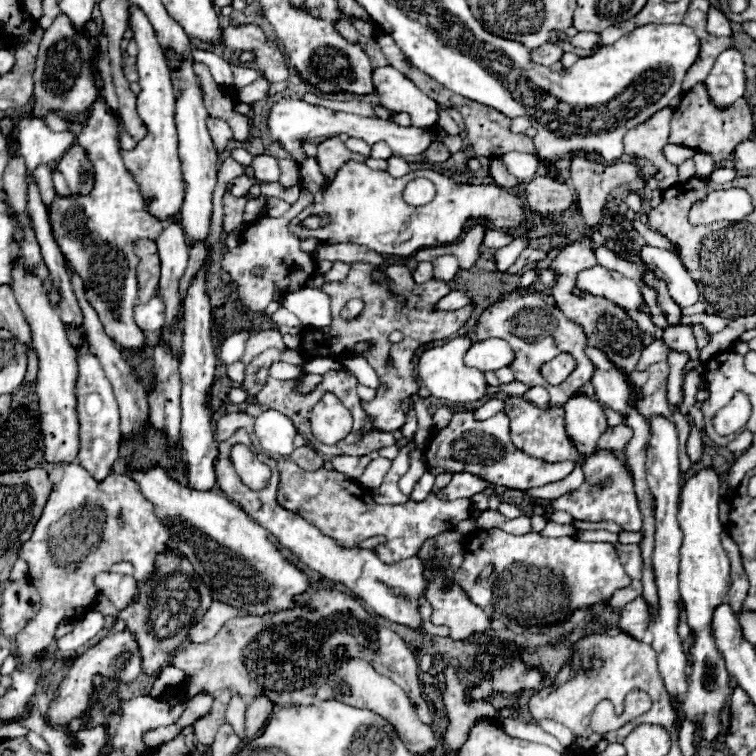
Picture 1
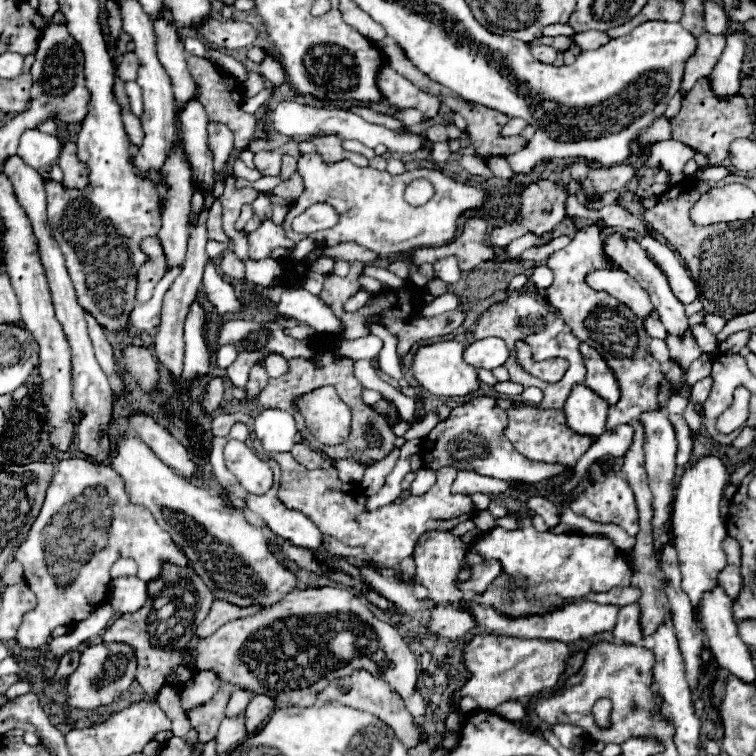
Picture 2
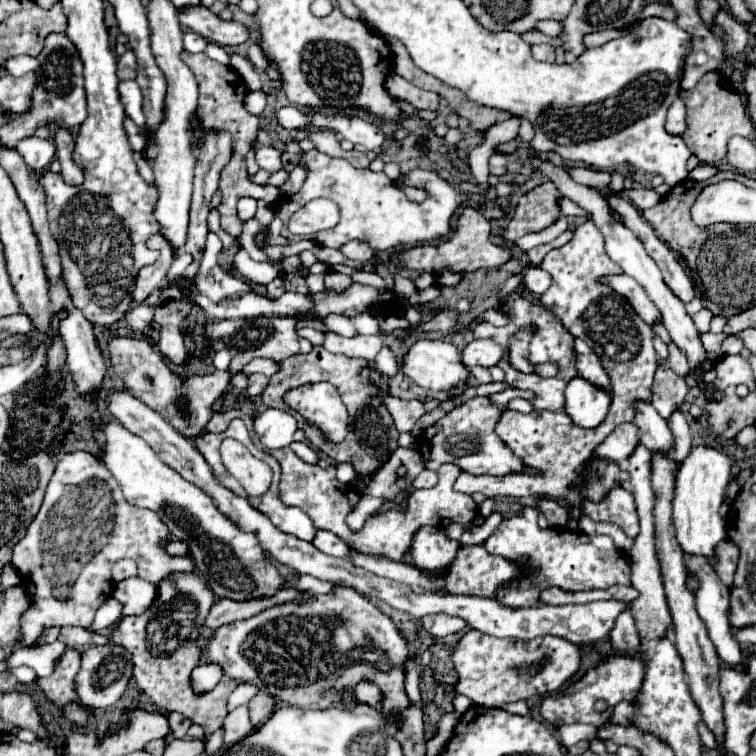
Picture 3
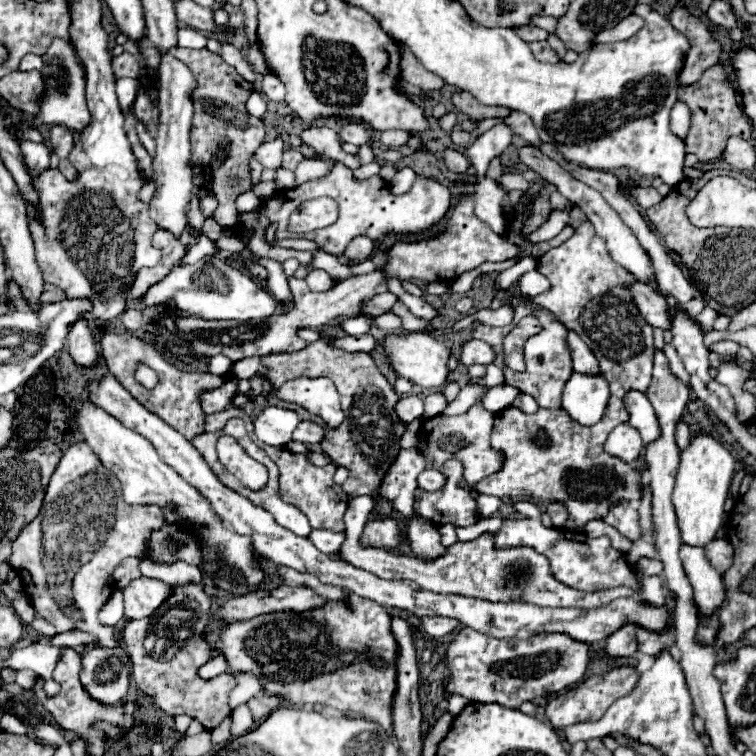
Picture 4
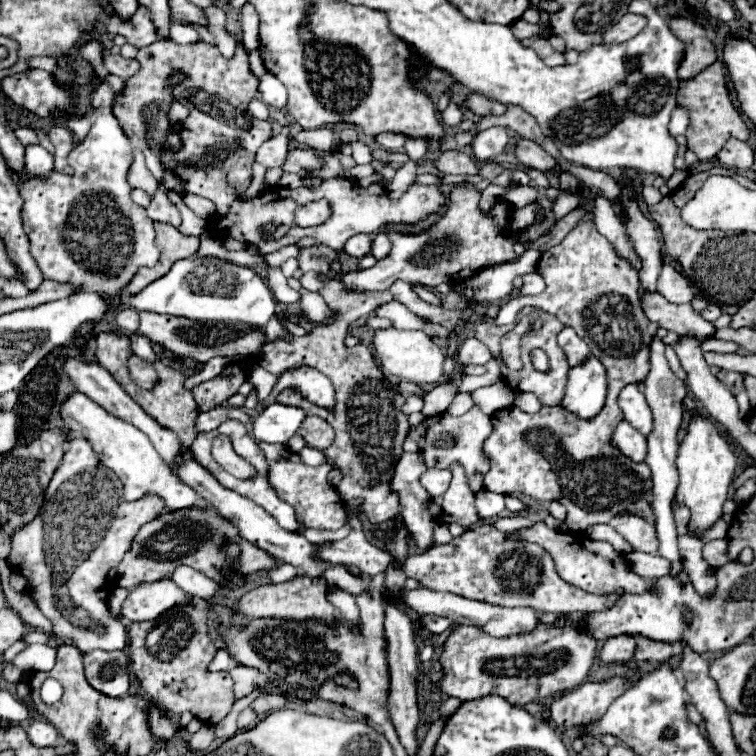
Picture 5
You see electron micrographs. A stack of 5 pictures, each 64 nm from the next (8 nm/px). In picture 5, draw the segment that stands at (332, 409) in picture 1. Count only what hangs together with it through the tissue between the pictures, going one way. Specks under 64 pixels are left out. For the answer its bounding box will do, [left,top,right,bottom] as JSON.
[264,366,334,406]

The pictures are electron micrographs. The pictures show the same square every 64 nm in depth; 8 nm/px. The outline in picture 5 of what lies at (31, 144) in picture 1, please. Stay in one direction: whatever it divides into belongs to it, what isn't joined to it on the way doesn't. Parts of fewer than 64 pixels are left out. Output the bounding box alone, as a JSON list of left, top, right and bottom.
[24,144,54,178]

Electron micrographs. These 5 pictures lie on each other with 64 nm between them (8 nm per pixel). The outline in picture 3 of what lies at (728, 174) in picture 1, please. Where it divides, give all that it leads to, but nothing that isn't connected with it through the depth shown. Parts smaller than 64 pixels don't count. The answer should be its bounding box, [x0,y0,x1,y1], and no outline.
[688,165,719,181]

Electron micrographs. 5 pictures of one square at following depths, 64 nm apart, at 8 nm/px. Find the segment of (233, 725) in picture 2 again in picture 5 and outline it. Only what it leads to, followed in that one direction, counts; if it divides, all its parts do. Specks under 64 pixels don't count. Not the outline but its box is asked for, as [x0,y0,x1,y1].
[238,708,256,728]

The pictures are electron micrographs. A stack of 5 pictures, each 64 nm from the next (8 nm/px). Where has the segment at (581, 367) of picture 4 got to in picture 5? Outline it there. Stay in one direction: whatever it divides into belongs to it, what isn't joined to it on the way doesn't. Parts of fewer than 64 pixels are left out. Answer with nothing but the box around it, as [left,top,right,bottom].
[558,326,590,366]

